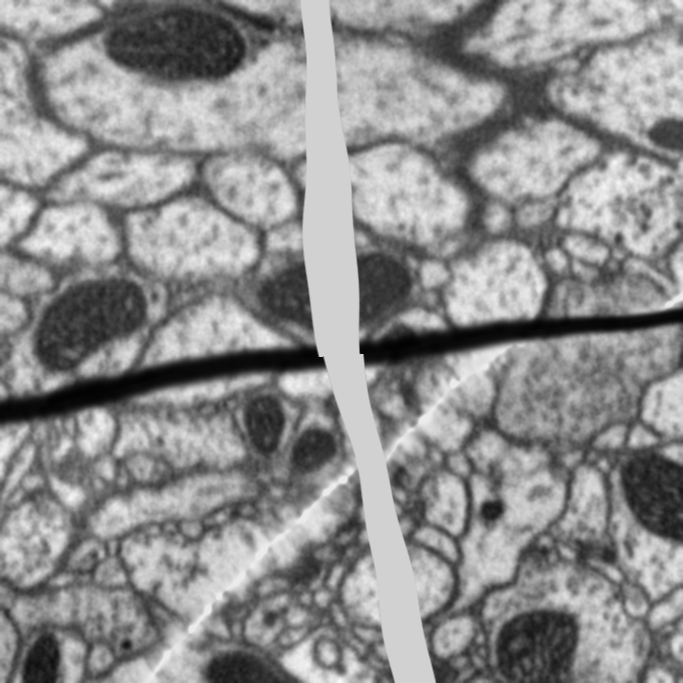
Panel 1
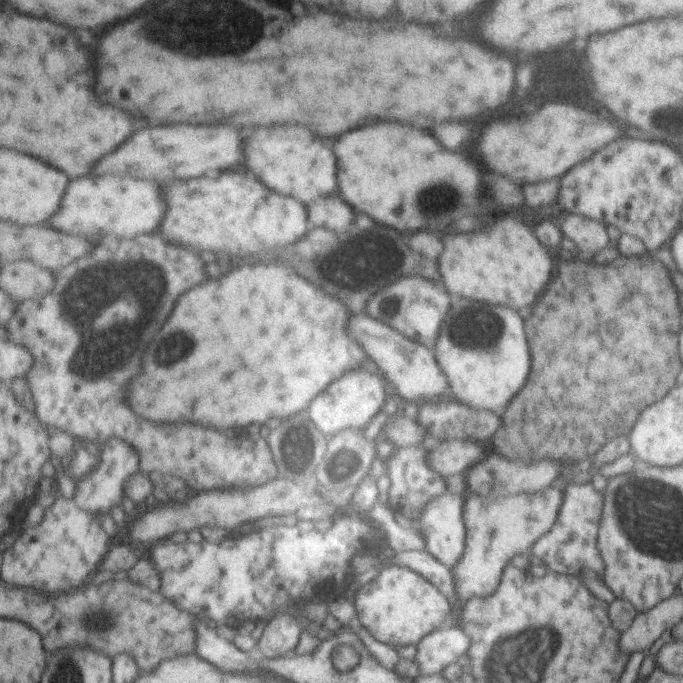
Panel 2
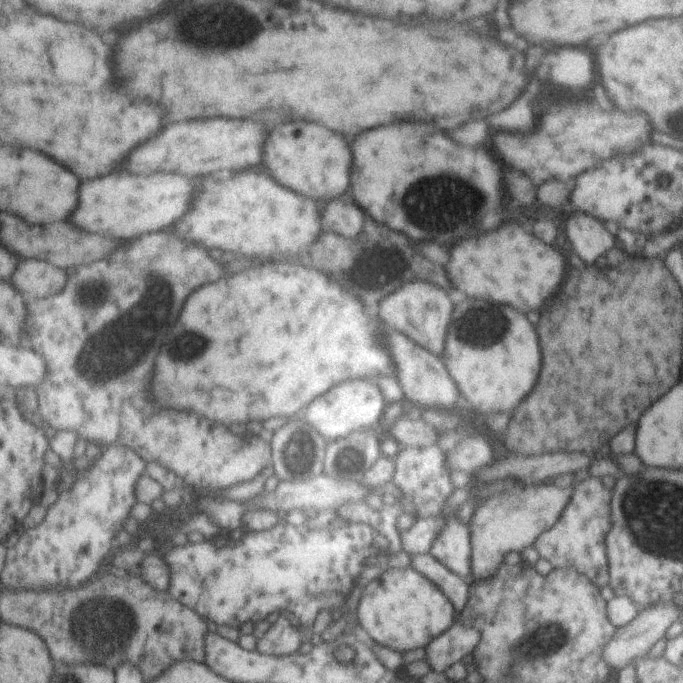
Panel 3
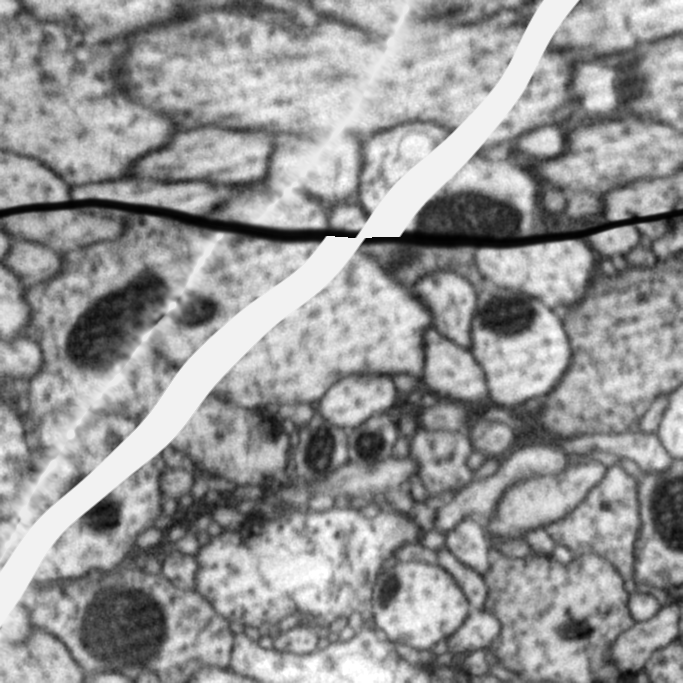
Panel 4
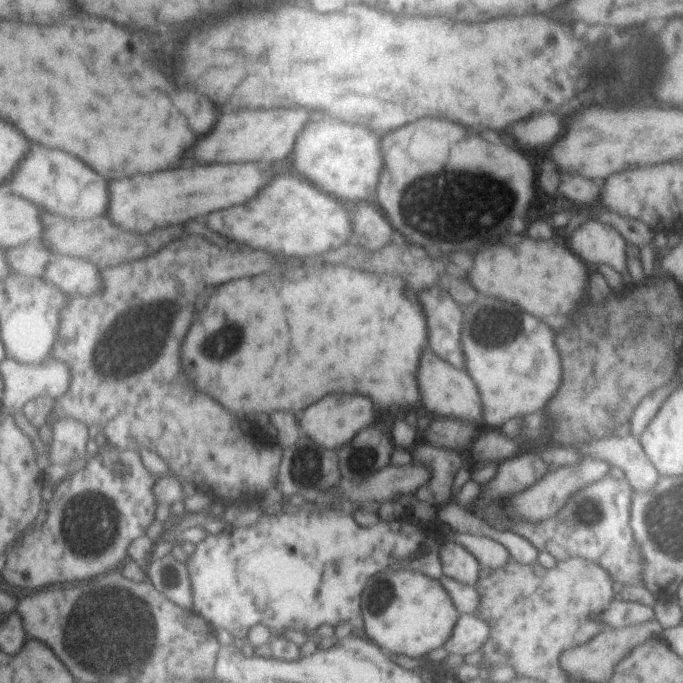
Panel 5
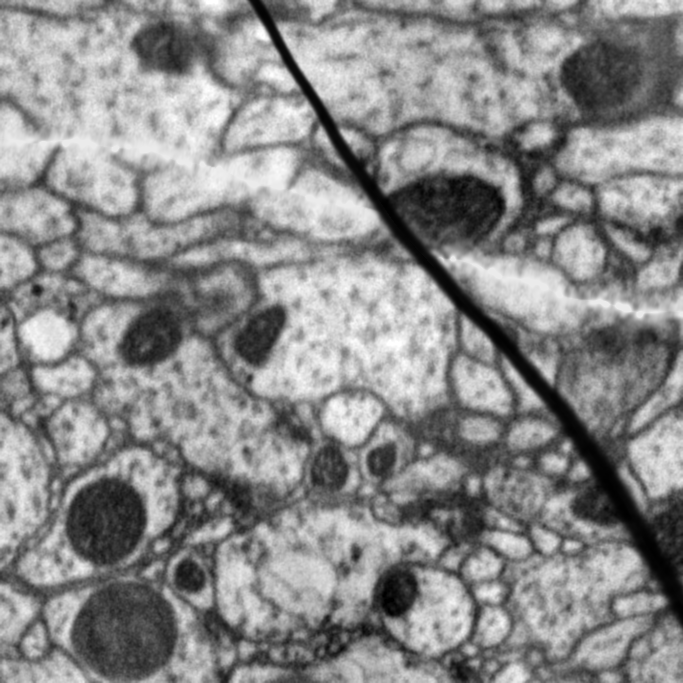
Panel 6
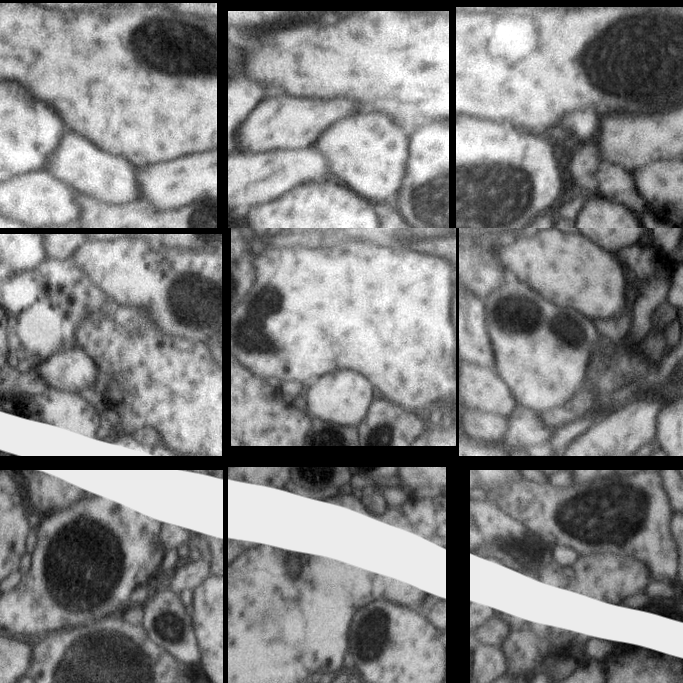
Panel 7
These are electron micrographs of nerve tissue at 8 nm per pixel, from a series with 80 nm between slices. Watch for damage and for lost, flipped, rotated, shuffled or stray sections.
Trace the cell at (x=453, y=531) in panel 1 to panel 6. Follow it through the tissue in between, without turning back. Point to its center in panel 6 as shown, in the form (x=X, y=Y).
(x=483, y=565)

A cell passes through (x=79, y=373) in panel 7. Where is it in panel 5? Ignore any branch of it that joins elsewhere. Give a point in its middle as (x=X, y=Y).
(x=23, y=382)

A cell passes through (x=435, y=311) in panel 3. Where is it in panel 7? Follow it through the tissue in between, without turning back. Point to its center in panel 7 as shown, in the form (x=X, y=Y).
(x=473, y=343)

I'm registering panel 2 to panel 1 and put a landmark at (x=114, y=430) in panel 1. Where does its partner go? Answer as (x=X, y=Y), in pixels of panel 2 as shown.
(x=137, y=454)

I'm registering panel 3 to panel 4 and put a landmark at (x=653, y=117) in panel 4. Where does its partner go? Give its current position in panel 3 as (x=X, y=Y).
(x=637, y=100)

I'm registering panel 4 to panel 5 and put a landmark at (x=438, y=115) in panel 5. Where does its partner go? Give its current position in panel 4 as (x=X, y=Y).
(x=434, y=117)

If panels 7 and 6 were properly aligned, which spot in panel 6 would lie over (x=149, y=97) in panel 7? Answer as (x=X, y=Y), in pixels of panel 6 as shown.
(x=159, y=102)

